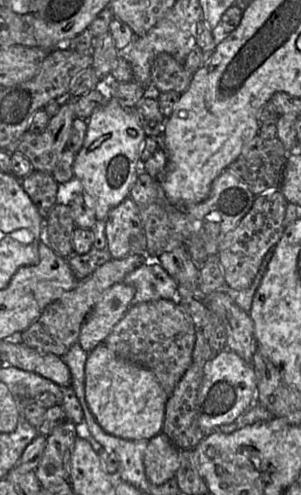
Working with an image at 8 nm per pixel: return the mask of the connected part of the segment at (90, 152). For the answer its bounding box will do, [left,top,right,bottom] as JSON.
[73,97,146,220]

